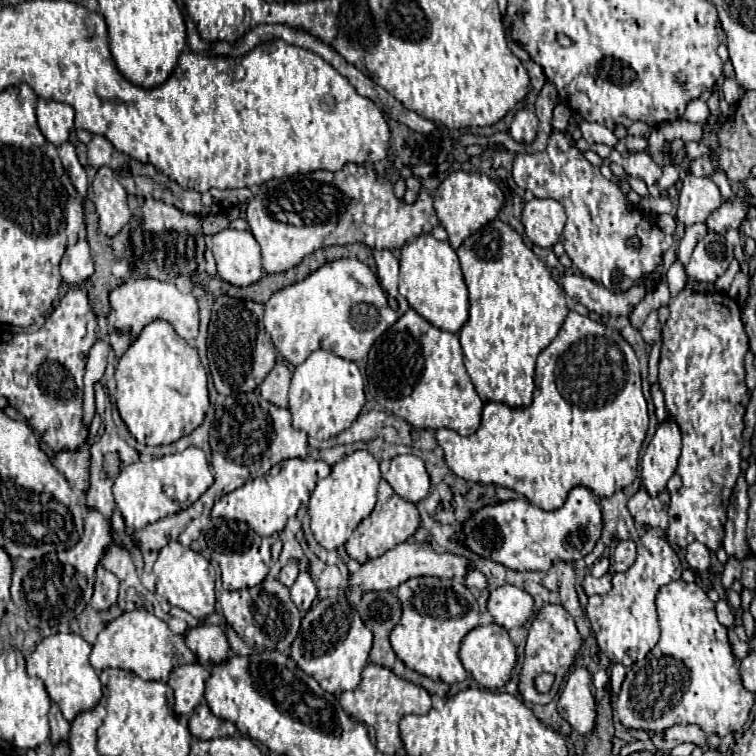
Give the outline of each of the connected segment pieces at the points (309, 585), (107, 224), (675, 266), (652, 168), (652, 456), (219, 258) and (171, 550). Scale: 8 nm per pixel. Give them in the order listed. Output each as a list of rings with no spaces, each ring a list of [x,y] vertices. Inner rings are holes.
[[[301,572],[295,584],[291,586],[291,600],[301,612],[307,612],[315,598],[317,598],[317,586],[313,584],[309,572]]]
[[[107,166],[99,168],[95,174],[93,204],[99,216],[99,230],[105,236],[115,236],[131,218],[127,208],[127,192]]]
[[[681,262],[671,264],[671,268],[667,272],[667,284],[669,284],[671,298],[675,298],[677,292],[681,292],[681,288],[685,288],[685,270],[683,270]]]
[[[635,152],[623,160],[623,168],[631,178],[643,180],[647,186],[657,184],[661,178],[661,166],[649,156],[649,152]]]
[[[673,418],[659,422],[655,436],[651,438],[645,456],[641,460],[641,478],[645,490],[657,496],[665,490],[667,480],[677,468],[677,458],[681,454],[681,432]]]
[[[221,230],[211,244],[221,280],[233,286],[249,286],[263,276],[259,244],[249,230]]]
[[[169,542],[153,566],[157,576],[157,594],[163,596],[171,606],[177,606],[191,616],[205,620],[215,610],[215,572],[201,554],[195,554],[189,548],[183,548],[179,542]]]

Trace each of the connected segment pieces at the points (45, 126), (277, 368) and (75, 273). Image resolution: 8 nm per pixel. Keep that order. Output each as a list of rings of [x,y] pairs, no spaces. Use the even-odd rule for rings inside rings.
[[[39,98],[37,122],[43,136],[55,146],[61,146],[69,138],[71,128],[73,128],[73,108],[65,102]]]
[[[279,362],[273,366],[273,370],[267,374],[267,378],[261,382],[259,390],[261,396],[277,406],[287,406],[287,390],[289,390],[289,380],[291,380],[291,372],[289,368]]]
[[[81,236],[73,246],[69,246],[61,260],[61,276],[67,284],[83,284],[93,274],[93,260],[89,254],[89,244]]]

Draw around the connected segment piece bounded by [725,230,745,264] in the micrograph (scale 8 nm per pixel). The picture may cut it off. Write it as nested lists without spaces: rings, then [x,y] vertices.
[[[729,230],[729,232],[725,232],[725,238],[727,238],[727,242],[734,247],[734,255],[739,261],[739,264],[743,264],[743,262],[745,262],[745,253],[743,250],[743,240],[741,236],[739,236],[739,230]]]

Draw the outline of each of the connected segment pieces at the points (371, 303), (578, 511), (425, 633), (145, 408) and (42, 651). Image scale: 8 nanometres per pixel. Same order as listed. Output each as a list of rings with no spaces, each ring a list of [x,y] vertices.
[[[339,258],[323,264],[305,280],[277,290],[265,302],[265,330],[279,354],[293,366],[323,348],[359,363],[367,359],[373,342],[397,320],[377,276],[357,258]]]
[[[575,486],[565,504],[551,512],[519,498],[505,504],[485,506],[463,524],[465,544],[475,554],[513,570],[549,570],[555,560],[581,560],[595,548],[601,530],[601,504],[585,486]]]
[[[411,578],[397,588],[403,602],[403,614],[397,628],[391,632],[395,654],[415,672],[447,684],[461,682],[467,672],[459,660],[459,648],[467,632],[479,626],[479,606],[467,586],[445,578]]]
[[[153,320],[149,322],[141,334],[131,342],[127,352],[119,358],[117,370],[115,370],[115,382],[117,382],[117,410],[127,424],[129,432],[137,438],[137,442],[147,446],[159,446],[159,444],[171,444],[179,440],[185,434],[191,434],[205,418],[205,412],[209,408],[209,394],[207,394],[207,372],[203,364],[199,362],[197,350],[189,346],[183,338],[177,336],[173,326],[165,320]]]
[[[55,634],[39,642],[37,650],[27,658],[27,674],[37,676],[45,682],[47,694],[59,704],[67,722],[73,722],[81,712],[93,710],[101,700],[101,682],[93,666],[89,664],[91,644],[87,644],[77,634]]]

